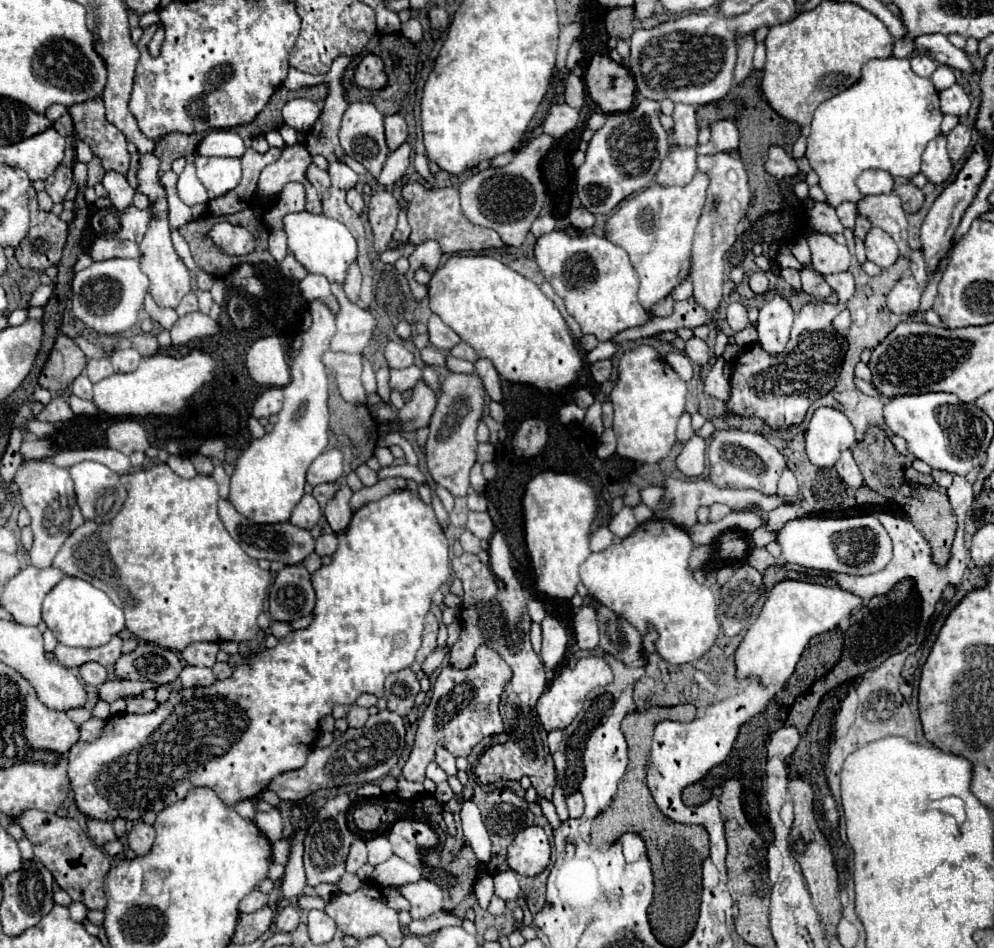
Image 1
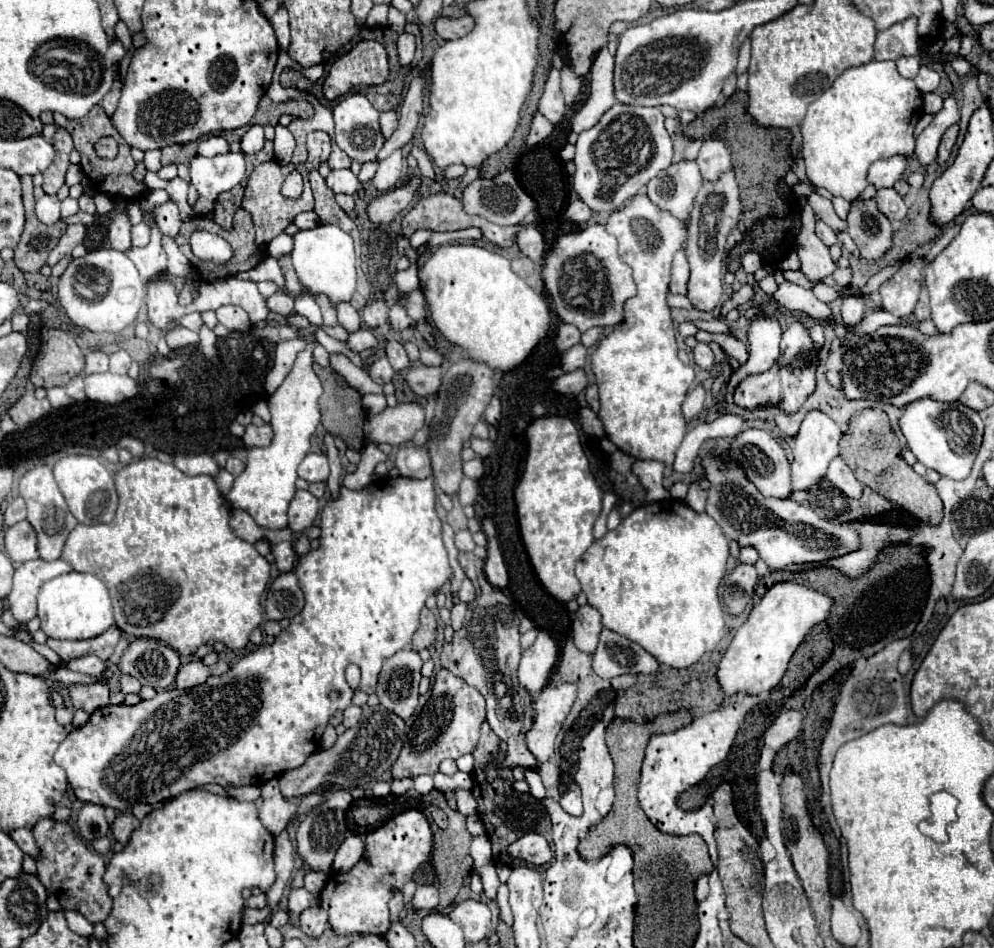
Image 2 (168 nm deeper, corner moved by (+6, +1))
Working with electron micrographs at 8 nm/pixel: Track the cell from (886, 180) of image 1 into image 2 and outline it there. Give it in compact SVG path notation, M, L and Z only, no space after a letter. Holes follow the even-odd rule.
M892 155L892 157L880 159L870 167L868 181L874 183L876 189L892 187L902 177L902 173L908 169L908 165L910 165L910 157L906 155Z

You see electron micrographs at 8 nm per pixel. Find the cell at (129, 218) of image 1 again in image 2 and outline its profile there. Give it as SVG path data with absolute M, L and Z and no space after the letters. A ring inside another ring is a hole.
M146 223L132 227L132 245L134 247L146 247L150 241L150 227Z

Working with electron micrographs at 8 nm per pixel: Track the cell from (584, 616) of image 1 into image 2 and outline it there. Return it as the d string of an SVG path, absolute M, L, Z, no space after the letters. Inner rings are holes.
M584 605L576 611L574 623L572 623L572 637L574 637L574 643L580 651L584 651L584 653L596 651L598 637L602 631L600 617L602 615L590 605Z

